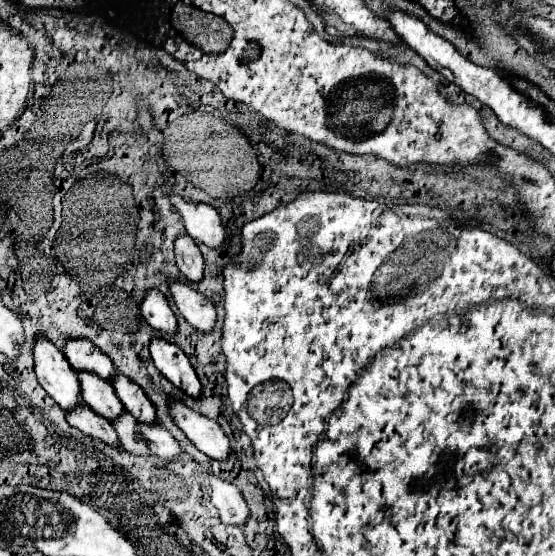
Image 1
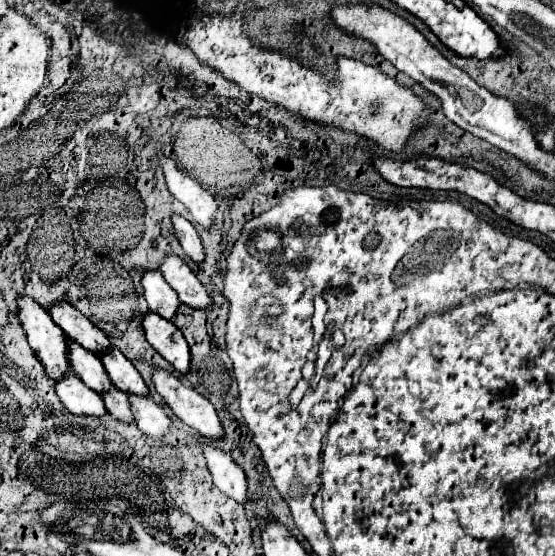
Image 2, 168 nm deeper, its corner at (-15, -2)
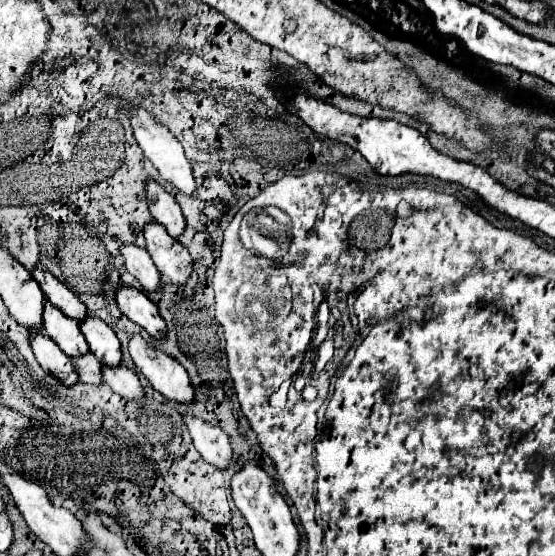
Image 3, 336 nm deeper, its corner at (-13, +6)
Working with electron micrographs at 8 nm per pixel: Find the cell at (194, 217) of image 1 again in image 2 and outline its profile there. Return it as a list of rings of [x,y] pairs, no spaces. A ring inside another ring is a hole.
[[[165,155],[159,157],[159,165],[163,169],[167,189],[173,193],[173,197],[177,197],[191,211],[197,223],[209,229],[213,223],[213,215],[217,211],[215,199],[197,181],[193,181],[189,175],[177,169],[171,157],[165,157]]]

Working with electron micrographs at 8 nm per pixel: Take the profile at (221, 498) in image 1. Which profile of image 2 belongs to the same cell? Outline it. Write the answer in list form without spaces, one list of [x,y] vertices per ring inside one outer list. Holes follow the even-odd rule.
[[[203,443],[203,455],[213,475],[215,487],[221,489],[231,499],[235,499],[239,505],[243,505],[247,499],[247,479],[243,469],[233,461],[229,453],[225,453],[219,447],[211,447]]]

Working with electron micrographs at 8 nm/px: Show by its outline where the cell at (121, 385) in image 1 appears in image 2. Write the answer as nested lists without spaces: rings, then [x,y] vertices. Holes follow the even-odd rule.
[[[109,347],[105,353],[99,355],[111,383],[125,391],[125,393],[135,393],[135,395],[147,395],[147,385],[143,383],[141,375],[135,371],[133,363],[125,359],[125,355],[117,347]]]

